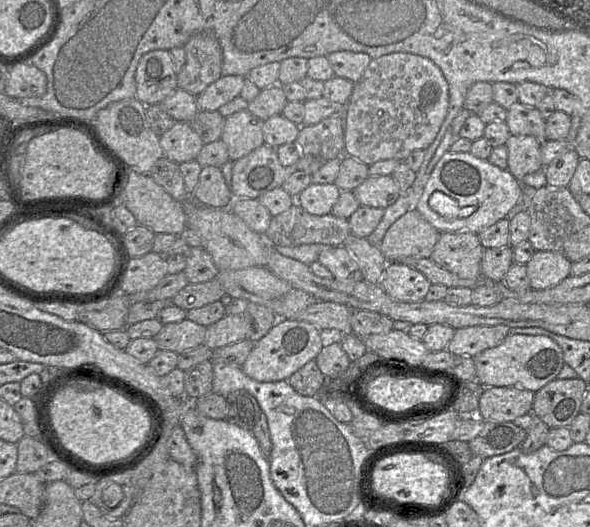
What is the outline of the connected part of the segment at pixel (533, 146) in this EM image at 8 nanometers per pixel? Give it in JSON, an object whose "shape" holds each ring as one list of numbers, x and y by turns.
{"shape":[[510,135,507,148,507,170,518,180,528,174,544,169,541,158,541,144,532,136]]}

